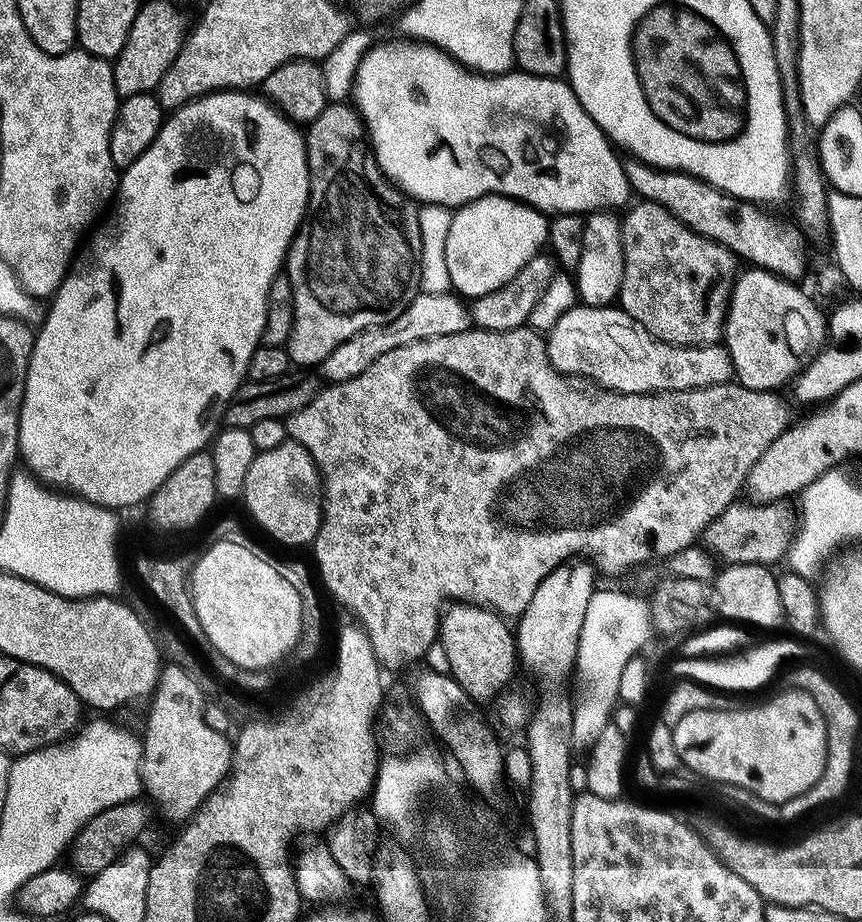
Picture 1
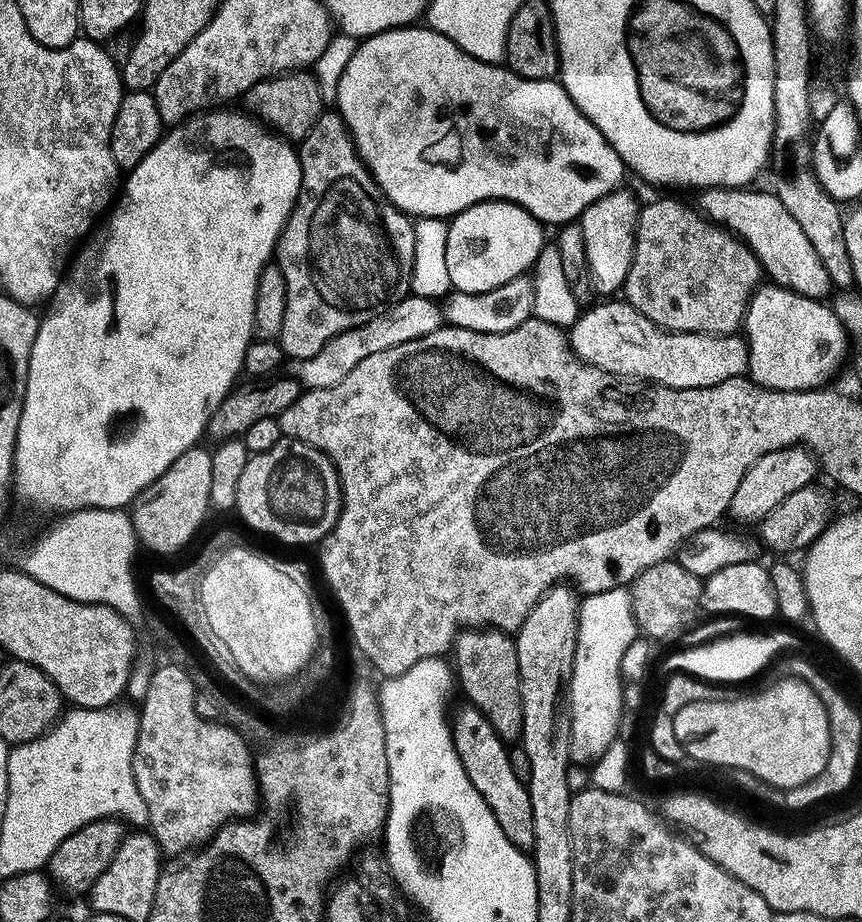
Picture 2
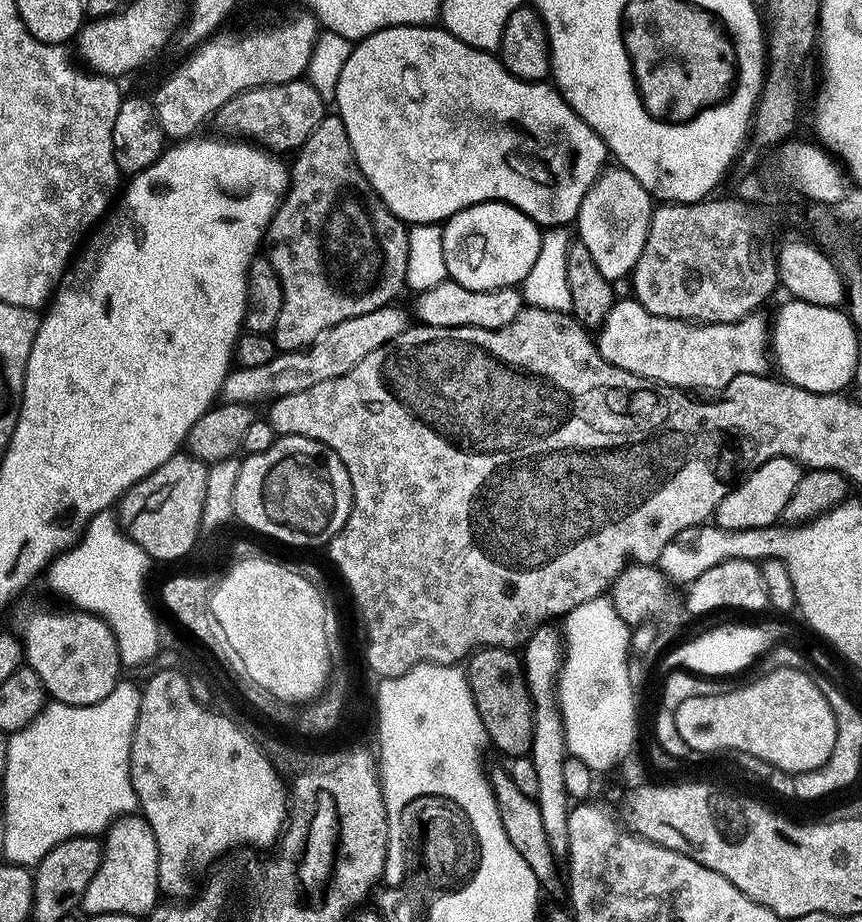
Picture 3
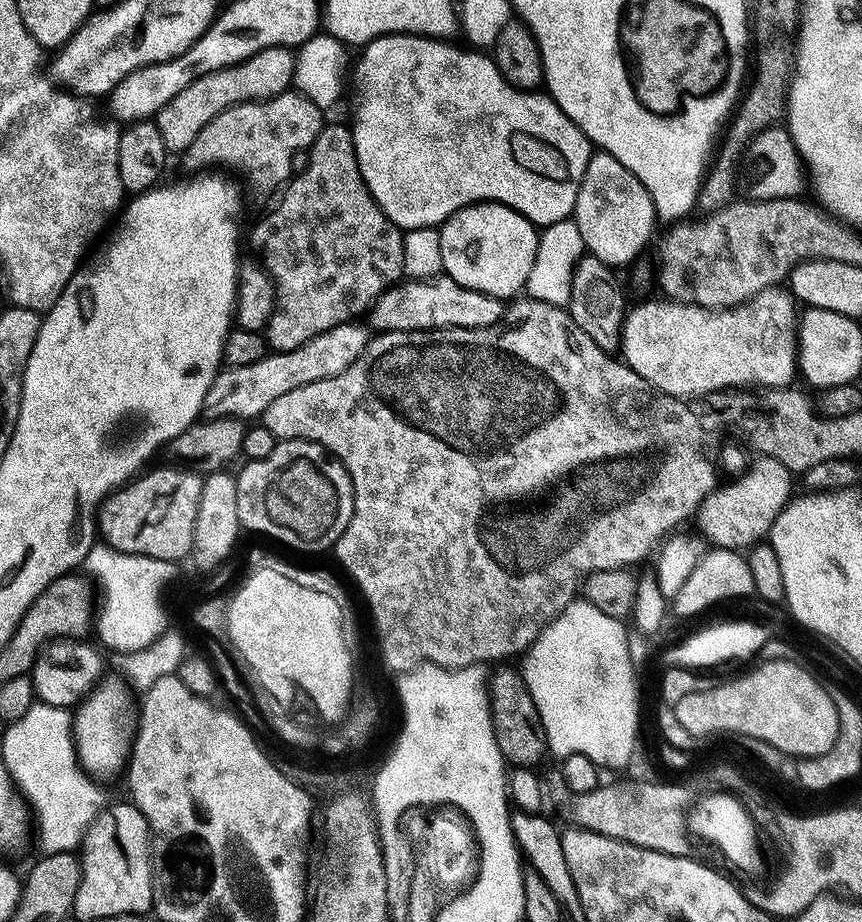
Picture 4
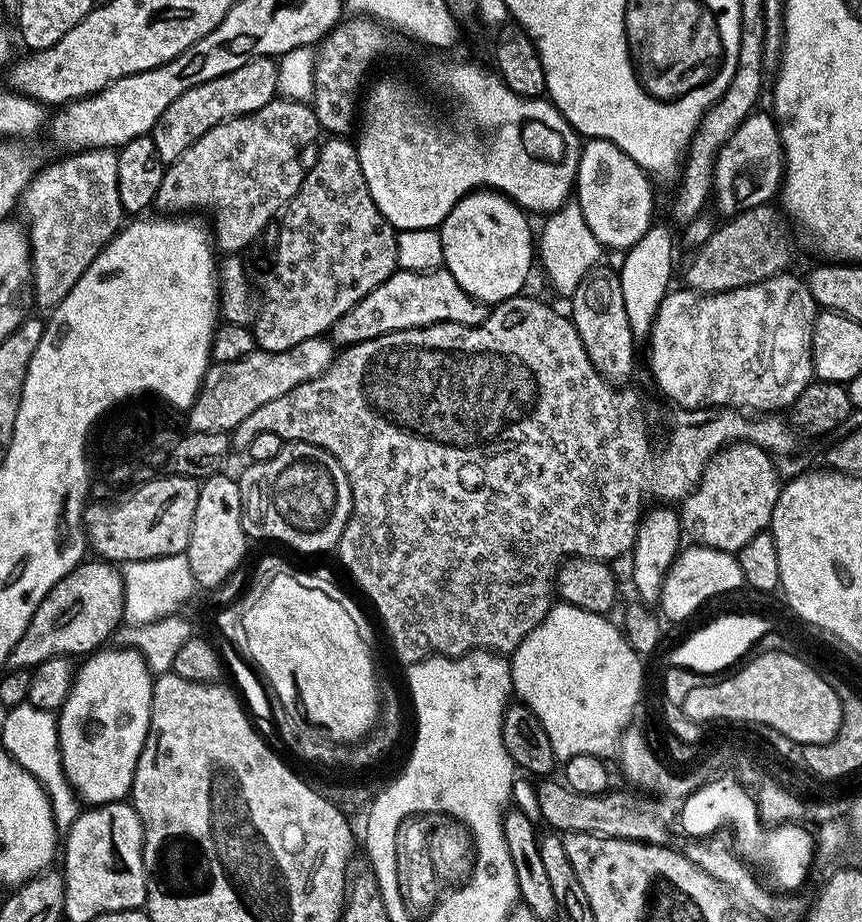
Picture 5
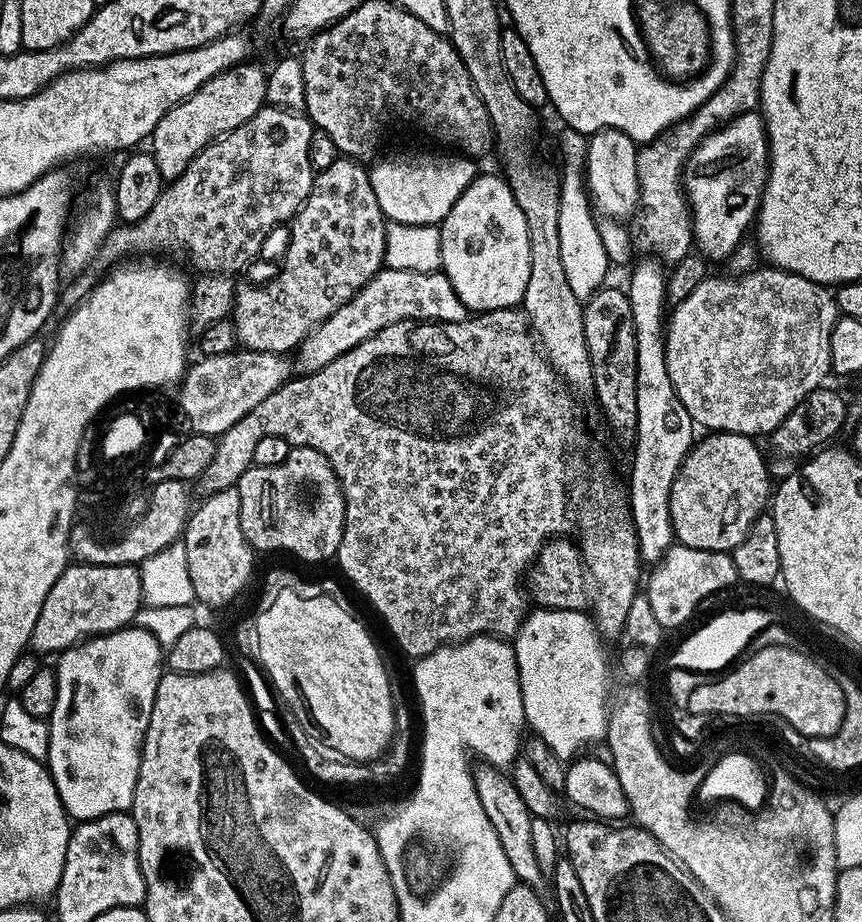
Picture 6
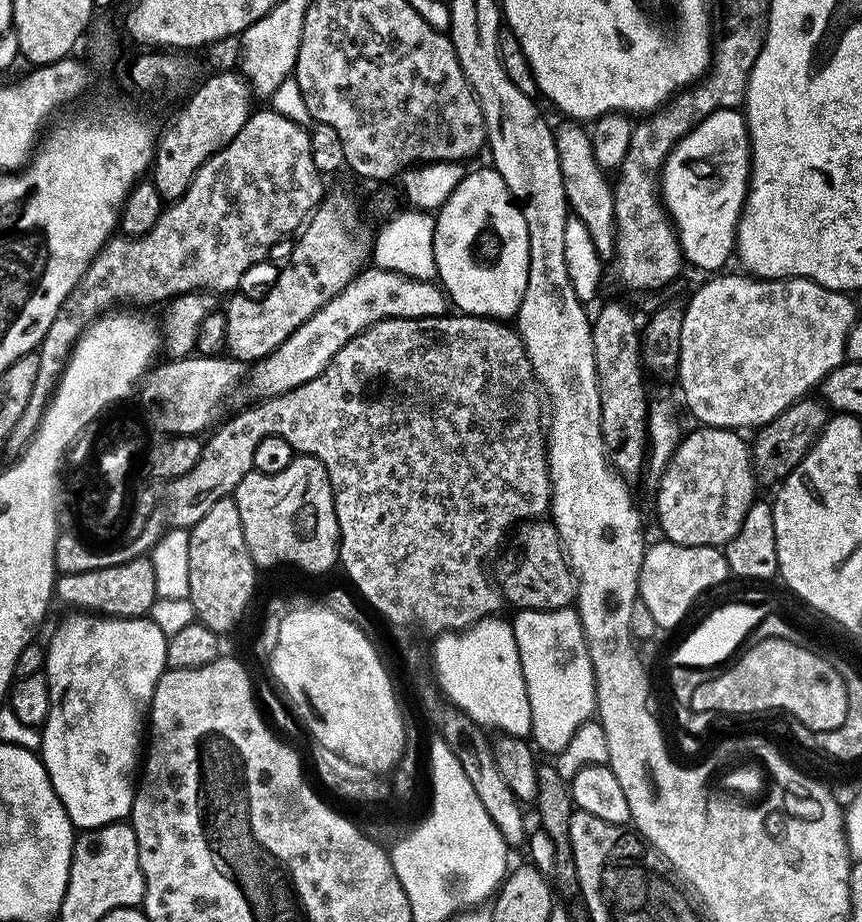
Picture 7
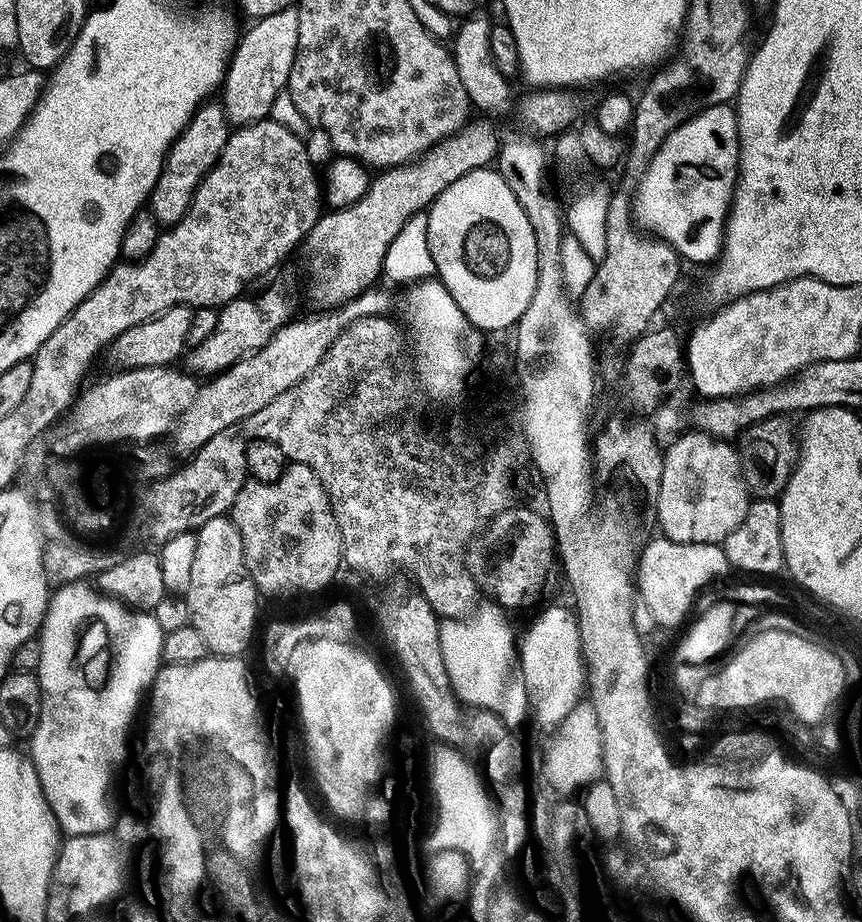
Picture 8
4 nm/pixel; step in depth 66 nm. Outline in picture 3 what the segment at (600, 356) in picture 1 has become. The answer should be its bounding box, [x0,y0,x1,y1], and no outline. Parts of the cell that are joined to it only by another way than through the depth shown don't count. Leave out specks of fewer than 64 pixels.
[598,298,770,388]

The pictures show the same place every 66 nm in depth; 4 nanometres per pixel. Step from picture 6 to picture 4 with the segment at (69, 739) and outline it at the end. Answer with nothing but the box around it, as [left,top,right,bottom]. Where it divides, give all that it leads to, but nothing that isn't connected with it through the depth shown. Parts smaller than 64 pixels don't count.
[72,675,134,782]

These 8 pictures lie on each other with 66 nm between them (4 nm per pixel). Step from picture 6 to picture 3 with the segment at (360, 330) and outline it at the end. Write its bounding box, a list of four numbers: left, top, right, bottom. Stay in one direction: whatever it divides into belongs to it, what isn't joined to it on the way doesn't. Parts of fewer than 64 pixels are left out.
[414,278,526,328]

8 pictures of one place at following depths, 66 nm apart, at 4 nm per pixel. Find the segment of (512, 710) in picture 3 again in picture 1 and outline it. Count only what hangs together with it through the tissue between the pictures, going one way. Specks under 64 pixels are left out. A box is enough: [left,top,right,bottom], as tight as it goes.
[438,602,518,702]

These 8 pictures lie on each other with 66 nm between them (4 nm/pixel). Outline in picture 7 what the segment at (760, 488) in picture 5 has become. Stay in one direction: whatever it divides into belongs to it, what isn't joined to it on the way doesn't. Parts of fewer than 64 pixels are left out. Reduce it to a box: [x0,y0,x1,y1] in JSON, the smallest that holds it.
[656,426,758,547]

